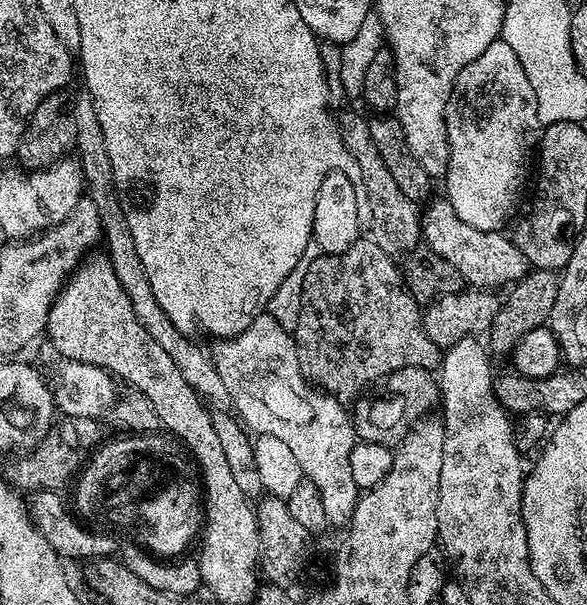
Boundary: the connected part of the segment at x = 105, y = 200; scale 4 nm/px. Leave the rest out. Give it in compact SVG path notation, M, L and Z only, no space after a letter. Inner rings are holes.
M79 92L74 102L76 103L76 143L74 144L76 159L86 180L85 192L92 199L94 209L100 213L102 241L104 246L106 245L104 253L112 263L112 271L116 271L116 279L120 279L120 287L124 287L128 299L132 301L132 311L136 311L136 319L140 319L144 331L148 331L148 335L152 335L152 339L156 339L156 343L160 343L164 351L168 351L172 363L180 367L180 375L184 375L188 387L195 389L199 397L211 406L225 406L228 401L228 387L224 387L224 382L220 379L220 371L216 371L211 354L193 345L190 342L191 338L171 323L166 312L160 307L160 303L156 303L152 295L152 287L148 287L148 275L144 275L144 267L140 263L140 257L136 255L136 245L132 243L132 233L128 231L126 216L114 191L108 147L104 147L104 131L100 128L100 119L96 119L96 111L89 93Z

